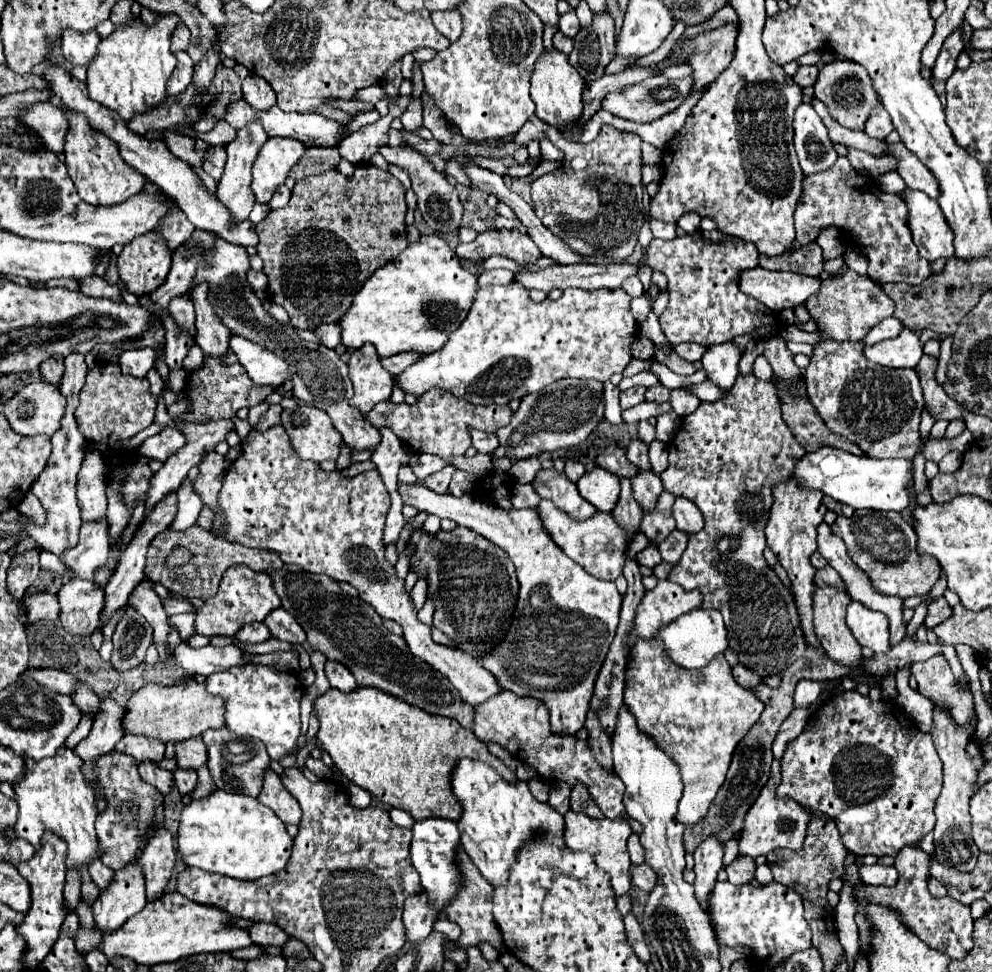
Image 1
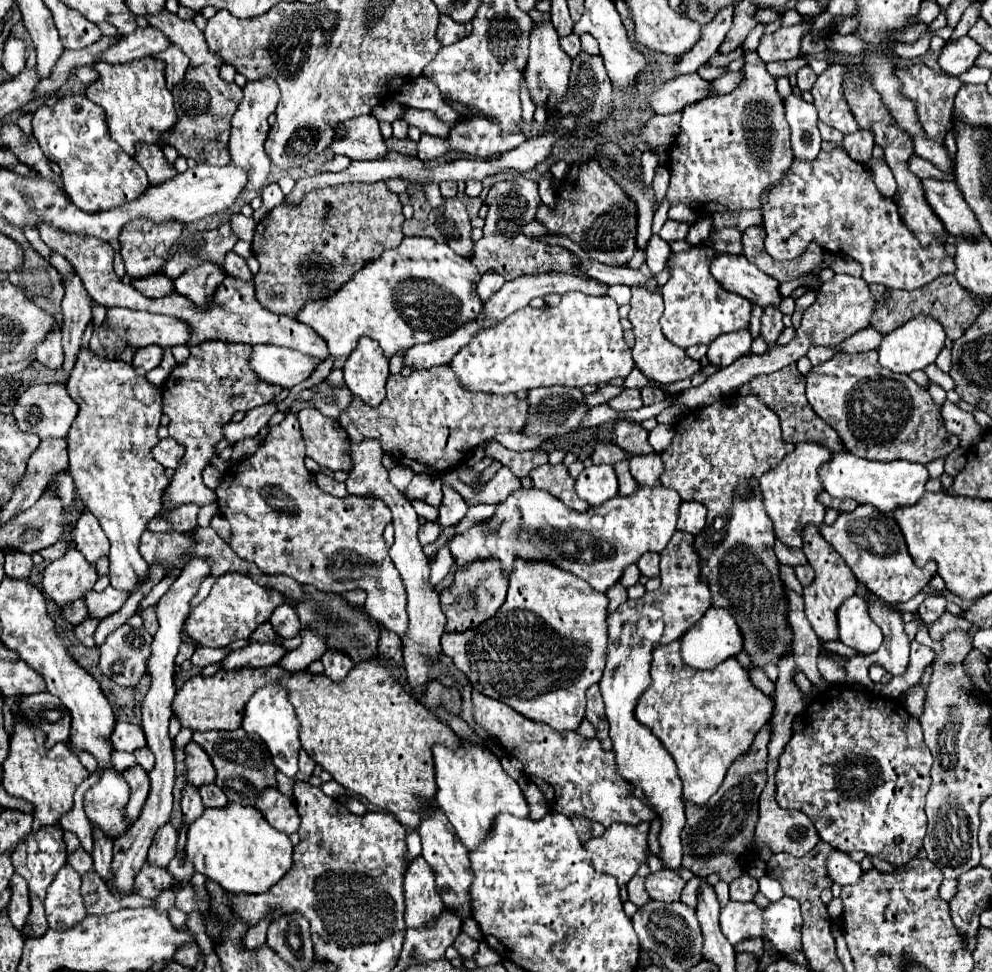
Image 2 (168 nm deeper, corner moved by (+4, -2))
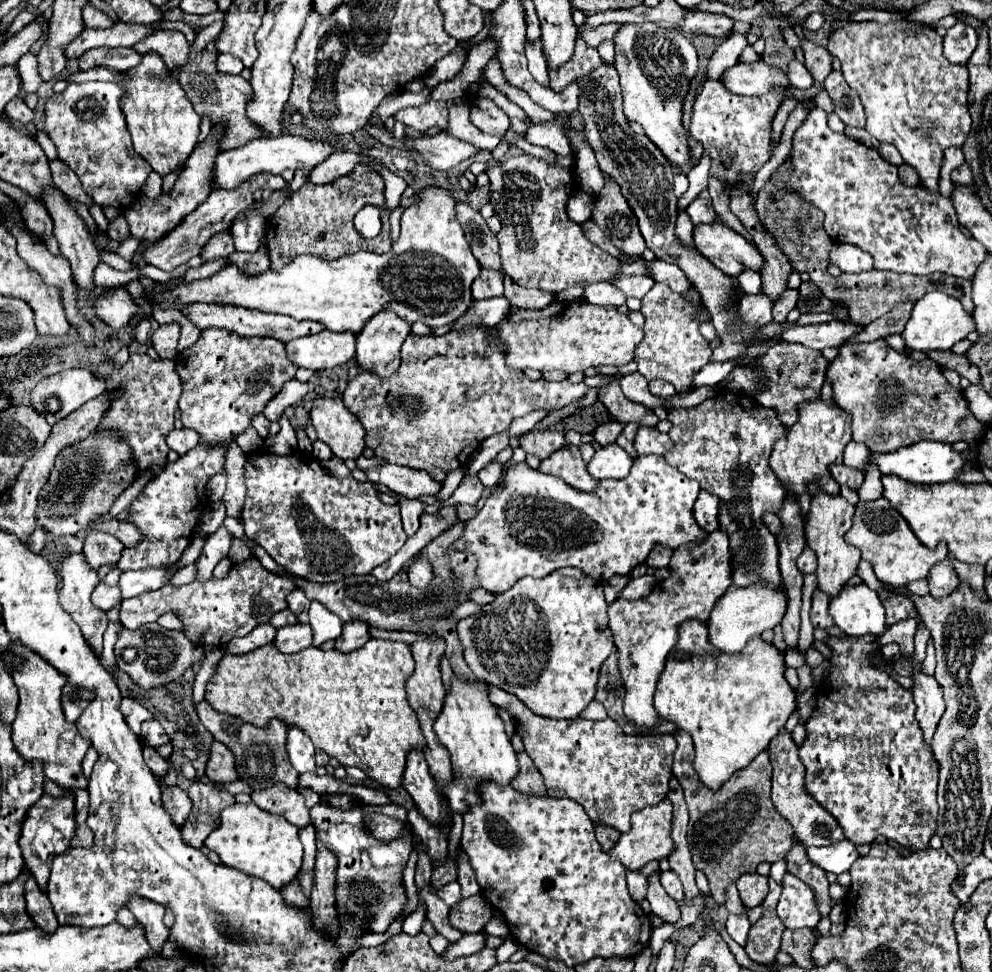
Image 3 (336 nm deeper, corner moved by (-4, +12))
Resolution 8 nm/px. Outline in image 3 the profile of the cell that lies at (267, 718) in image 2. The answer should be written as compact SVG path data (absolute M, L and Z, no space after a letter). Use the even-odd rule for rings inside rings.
M294 724L288 726L288 742L286 750L290 756L290 764L296 768L296 772L314 772L316 762L314 762L314 746L310 738Z

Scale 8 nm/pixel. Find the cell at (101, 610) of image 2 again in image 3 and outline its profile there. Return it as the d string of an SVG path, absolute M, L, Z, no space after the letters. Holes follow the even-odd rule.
M126 570L120 574L118 588L122 592L122 598L132 598L150 590L158 590L168 582L168 570Z

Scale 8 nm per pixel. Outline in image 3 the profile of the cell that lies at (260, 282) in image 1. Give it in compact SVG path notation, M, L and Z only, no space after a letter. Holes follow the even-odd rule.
M238 214L230 232L234 238L234 248L238 252L256 252L264 236L266 220L262 216L242 216Z

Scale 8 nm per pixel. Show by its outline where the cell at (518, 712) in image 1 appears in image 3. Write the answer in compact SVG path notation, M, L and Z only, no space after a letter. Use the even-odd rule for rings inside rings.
M498 686L488 688L488 698L494 706L504 706L514 718L516 734L522 738L526 754L544 776L548 796L570 798L582 804L594 822L626 832L632 812L656 806L666 798L668 780L672 776L672 754L676 748L672 734L628 736L610 718L600 722L586 718L544 718Z

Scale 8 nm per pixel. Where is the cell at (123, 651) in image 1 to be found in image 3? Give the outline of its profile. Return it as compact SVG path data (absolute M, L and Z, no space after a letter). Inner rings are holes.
M150 622L150 624L142 624L136 630L124 628L114 646L114 656L116 656L116 666L120 670L124 670L132 678L134 684L138 684L144 690L150 690L150 688L178 680L186 668L190 668L194 662L198 662L204 656L204 648L190 642L178 630L166 630L158 622ZM128 646L136 650L134 662L124 662L124 658L122 658L122 650Z

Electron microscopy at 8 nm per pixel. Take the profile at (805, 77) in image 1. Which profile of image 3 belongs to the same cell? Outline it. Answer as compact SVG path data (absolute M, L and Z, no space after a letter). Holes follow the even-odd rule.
M802 38L802 50L806 56L806 68L810 70L812 78L816 84L822 84L824 78L832 72L832 56L826 48L820 48L818 44L808 42L806 38Z

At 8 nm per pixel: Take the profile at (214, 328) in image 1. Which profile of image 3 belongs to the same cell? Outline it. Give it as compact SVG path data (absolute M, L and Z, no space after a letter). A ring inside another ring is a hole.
M220 232L218 236L212 236L206 242L200 256L204 258L204 262L210 262L214 258L228 258L232 252L234 252L234 244L232 244L230 232Z

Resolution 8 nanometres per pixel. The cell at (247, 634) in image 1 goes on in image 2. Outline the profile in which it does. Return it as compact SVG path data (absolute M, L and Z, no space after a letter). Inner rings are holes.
M270 622L258 626L258 630L256 630L256 642L272 642L272 640L276 640L276 638L278 638L278 636L276 636L274 628L270 626Z

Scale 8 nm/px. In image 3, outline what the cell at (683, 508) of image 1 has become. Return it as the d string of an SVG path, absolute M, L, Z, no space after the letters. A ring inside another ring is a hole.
M700 490L698 500L694 504L694 518L698 526L706 532L714 532L718 528L718 496Z

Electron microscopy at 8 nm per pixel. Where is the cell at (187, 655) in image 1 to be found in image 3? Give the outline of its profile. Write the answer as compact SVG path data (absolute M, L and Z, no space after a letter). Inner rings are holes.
M294 624L276 630L276 638L272 642L282 654L294 654L312 644L312 630L308 624Z

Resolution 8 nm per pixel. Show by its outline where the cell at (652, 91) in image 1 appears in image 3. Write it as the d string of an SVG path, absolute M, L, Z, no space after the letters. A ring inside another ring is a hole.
M738 62L736 66L724 70L720 82L732 94L746 94L746 96L760 96L762 92L770 90L776 84L784 88L790 86L786 74L766 62L752 62L752 64Z

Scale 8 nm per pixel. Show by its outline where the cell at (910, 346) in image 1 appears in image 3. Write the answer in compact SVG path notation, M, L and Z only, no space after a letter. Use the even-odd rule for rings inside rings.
M930 292L914 304L910 320L906 322L906 328L900 336L904 338L906 348L930 352L930 350L952 348L956 342L964 340L968 336L968 332L972 332L972 330L974 330L972 316L968 312L964 312L962 304L956 298L946 296L944 292Z

